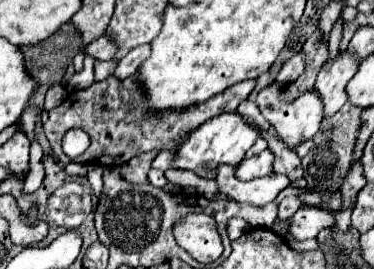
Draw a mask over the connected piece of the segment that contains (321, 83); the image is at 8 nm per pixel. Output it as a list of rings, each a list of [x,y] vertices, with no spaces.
[[[338,50],[334,60],[328,60],[318,78],[316,78],[316,88],[322,92],[322,100],[326,102],[326,116],[336,114],[344,102],[348,100],[346,86],[356,74],[358,68],[358,56],[350,54],[348,50]]]

